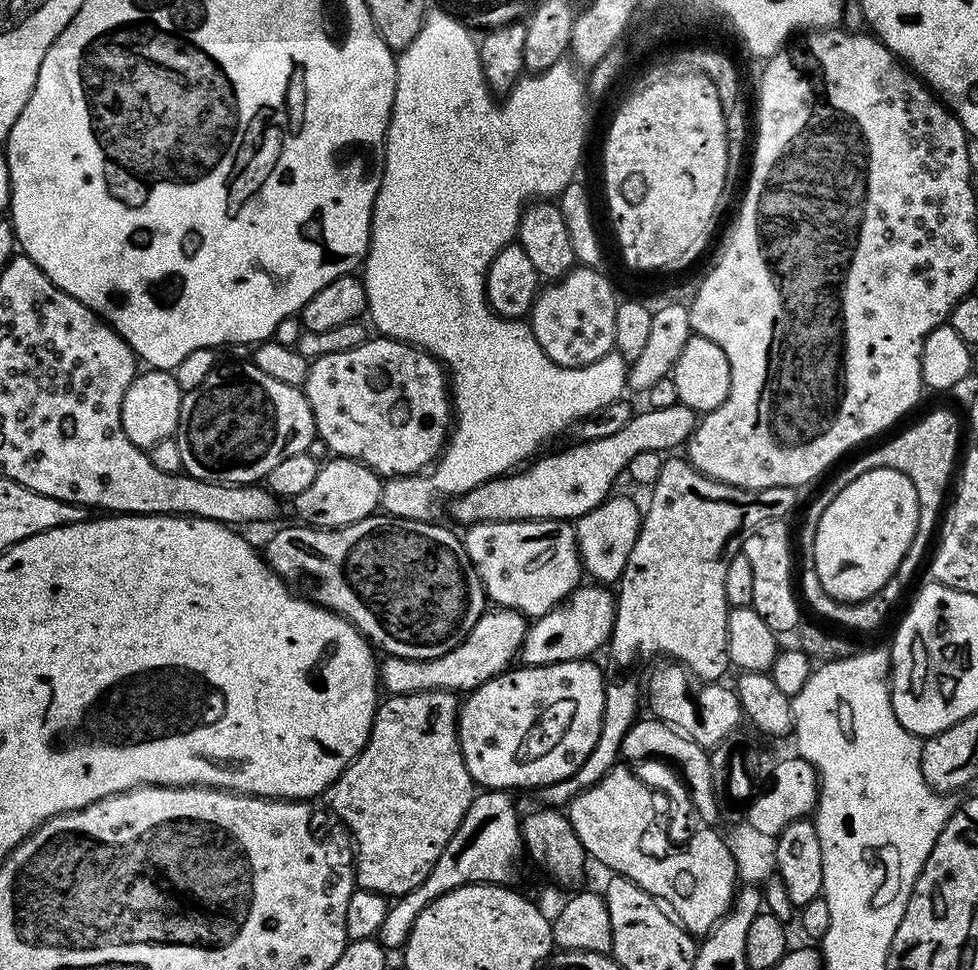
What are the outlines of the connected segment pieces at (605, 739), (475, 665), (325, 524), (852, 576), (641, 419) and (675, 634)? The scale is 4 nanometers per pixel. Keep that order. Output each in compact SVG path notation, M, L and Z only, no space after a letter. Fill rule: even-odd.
M620 680L617 684L609 683L604 689L604 721L600 727L598 742L594 742L594 750L588 755L586 762L582 762L582 766L573 776L539 789L539 803L544 806L567 806L574 797L597 784L609 770L617 767L618 761L621 759L622 738L626 738L630 726L636 723L638 719L636 711L639 710L640 704L642 708L642 692L641 689L640 692L636 689L634 681Z
M489 607L480 615L478 622L474 622L470 634L466 634L466 638L462 638L462 642L458 642L458 646L454 646L454 650L450 650L438 658L415 660L414 658L398 658L397 656L385 655L378 664L379 687L383 691L385 688L385 693L388 696L401 696L402 694L414 694L415 692L455 692L457 694L472 692L479 684L485 684L490 678L500 676L513 667L520 648L524 644L524 636L528 633L528 625L529 621L524 615L515 612L512 608Z
M333 455L332 460L320 464L314 482L294 497L296 516L301 525L309 528L345 528L362 518L373 515L380 508L384 480L361 460Z
M880 468L872 469L868 473L862 474L854 479L849 485L839 489L836 497L829 502L826 510L815 521L816 537L812 540L812 560L811 567L816 569L818 574L818 582L822 586L822 590L826 590L826 594L830 594L830 598L841 600L843 604L861 604L866 598L870 598L874 594L878 594L878 590L882 590L882 586L886 586L886 582L890 577L896 574L899 564L903 560L903 556L910 550L913 538L915 538L916 530L919 526L919 502L918 494L915 492L914 483L910 482L910 478L899 473L896 469Z
M679 402L674 406L662 406L661 408L645 407L643 411L637 411L633 414L630 422L626 422L626 426L622 426L622 430L618 430L618 434L598 438L597 440L576 442L573 448L556 452L542 460L537 459L532 462L537 462L537 464L529 463L523 470L513 470L505 475L496 476L492 480L482 482L480 486L474 486L466 494L451 497L449 504L452 505L448 508L449 514L458 523L464 524L463 526L471 526L494 522L495 520L498 522L510 522L511 520L566 520L576 522L579 516L584 516L587 512L595 513L615 489L612 487L615 486L616 479L622 476L622 473L627 469L630 458L647 452L668 454L671 453L668 452L671 448L683 449L698 423L697 412Z
M686 458L680 460L665 459L662 466L662 474L658 474L656 483L651 485L650 492L652 497L648 500L648 508L643 513L640 521L640 533L636 539L634 550L630 550L630 558L626 574L621 576L618 581L618 591L616 597L616 617L614 618L614 626L612 627L612 635L610 637L610 648L616 652L629 652L630 655L636 656L641 652L644 656L668 656L669 661L684 665L693 676L704 682L716 682L721 679L720 675L724 671L729 671L728 662L728 613L730 611L726 602L726 570L730 567L730 558L734 558L744 547L744 539L752 533L754 528L767 524L769 520L779 520L787 517L787 512L796 504L795 488L783 488L782 486L774 486L773 488L739 488L733 484L727 484L721 480L715 480L709 476L703 476L699 470L692 467L692 463Z

